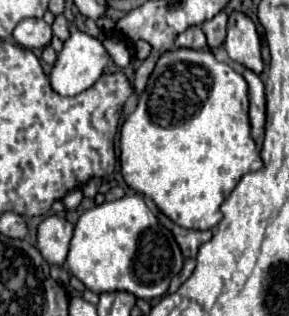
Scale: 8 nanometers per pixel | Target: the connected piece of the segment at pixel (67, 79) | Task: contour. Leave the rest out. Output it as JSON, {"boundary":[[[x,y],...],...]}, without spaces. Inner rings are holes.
{"boundary":[[[70,22],[70,36],[68,36],[68,40],[64,40],[64,46],[62,46],[62,50],[58,52],[58,58],[56,58],[54,66],[52,66],[50,86],[52,86],[54,92],[58,92],[60,96],[76,96],[76,94],[84,92],[86,88],[90,88],[90,86],[102,76],[102,72],[104,72],[104,68],[106,68],[108,62],[110,62],[110,56],[108,56],[108,52],[104,50],[104,46],[102,46],[96,38],[92,38],[92,36],[88,36],[88,34],[84,34],[84,32],[80,32],[80,30]]]}

